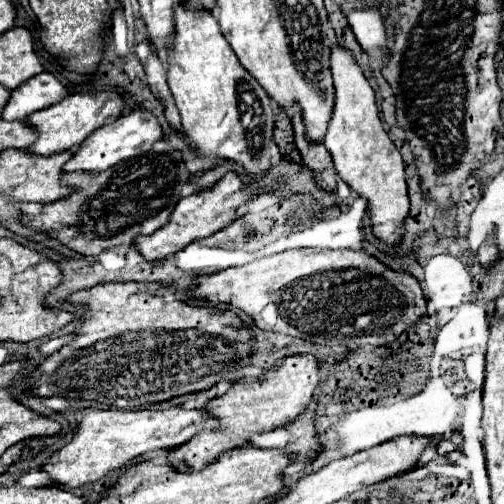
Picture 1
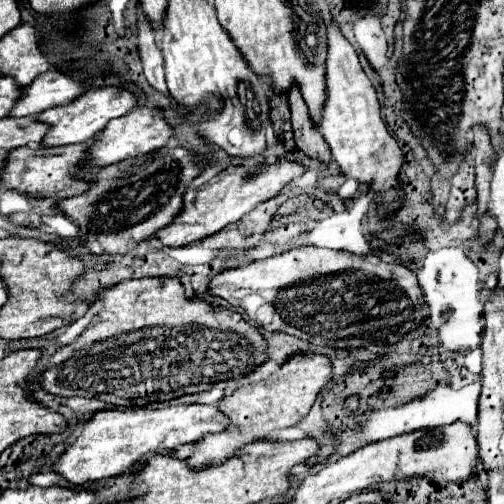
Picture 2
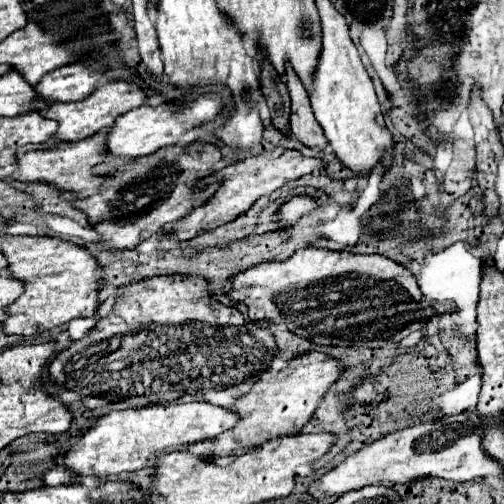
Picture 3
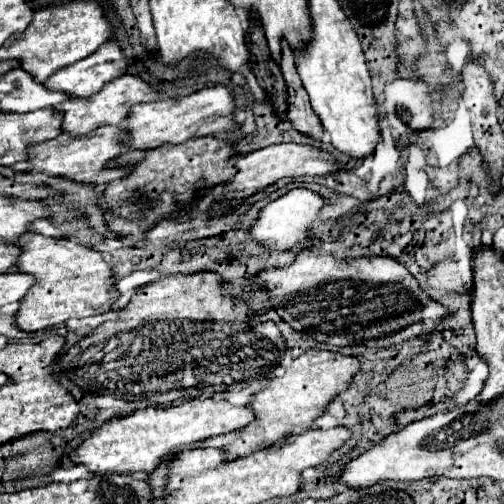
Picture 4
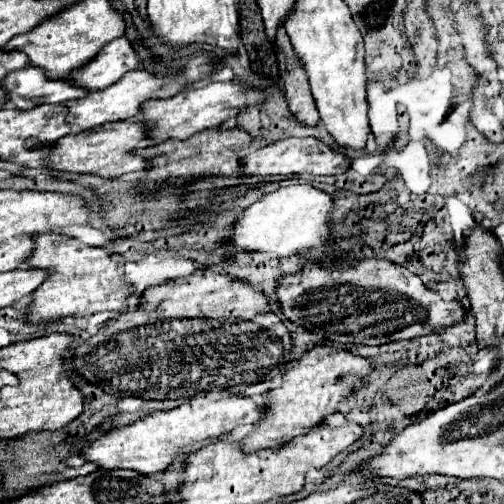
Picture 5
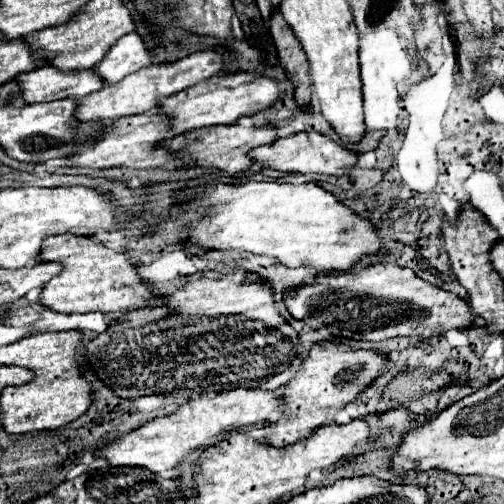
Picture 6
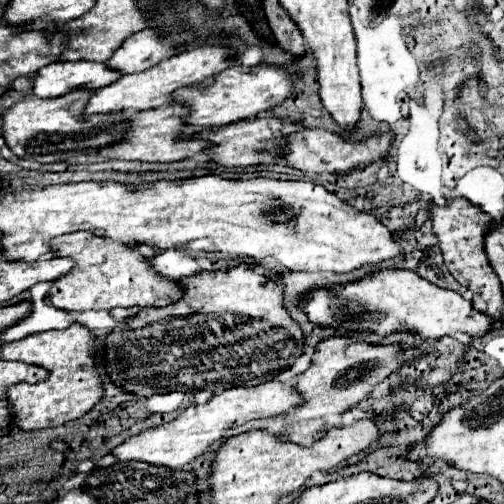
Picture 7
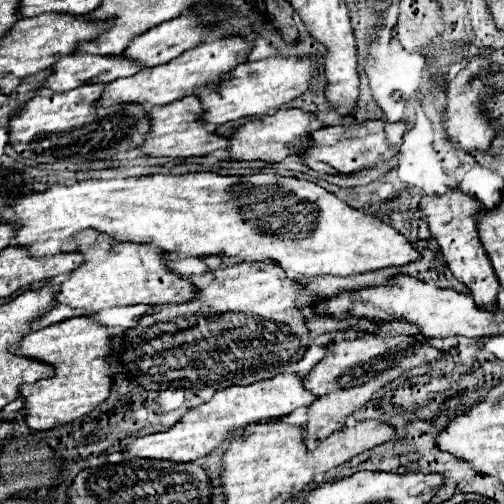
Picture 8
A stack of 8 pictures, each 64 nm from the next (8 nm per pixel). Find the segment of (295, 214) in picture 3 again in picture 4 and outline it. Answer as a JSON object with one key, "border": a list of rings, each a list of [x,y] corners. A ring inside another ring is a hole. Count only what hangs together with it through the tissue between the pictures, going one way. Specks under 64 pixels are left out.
{"border":[[[294,188],[288,194],[280,196],[278,200],[272,200],[266,204],[266,208],[260,212],[260,218],[250,228],[250,234],[254,240],[264,242],[268,246],[268,250],[292,248],[298,242],[298,238],[304,240],[308,236],[310,224],[320,214],[322,206],[324,206],[324,200],[316,192],[304,190],[304,188]]]}

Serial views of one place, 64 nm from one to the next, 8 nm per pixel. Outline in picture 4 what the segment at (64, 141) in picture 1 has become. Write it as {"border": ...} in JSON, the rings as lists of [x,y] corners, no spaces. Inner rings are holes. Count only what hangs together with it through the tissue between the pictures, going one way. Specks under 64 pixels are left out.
{"border":[[[124,74],[108,84],[104,84],[104,88],[90,96],[90,98],[74,98],[74,100],[66,100],[66,102],[60,102],[56,104],[56,112],[60,112],[64,116],[62,120],[62,130],[66,134],[72,134],[72,136],[84,136],[84,134],[90,134],[92,130],[96,130],[98,126],[106,126],[106,124],[112,124],[112,126],[118,126],[122,124],[122,120],[128,116],[130,108],[134,104],[140,104],[140,102],[154,102],[158,98],[164,98],[162,92],[154,92],[154,88],[146,82],[142,82],[138,76],[130,76],[130,74]]]}

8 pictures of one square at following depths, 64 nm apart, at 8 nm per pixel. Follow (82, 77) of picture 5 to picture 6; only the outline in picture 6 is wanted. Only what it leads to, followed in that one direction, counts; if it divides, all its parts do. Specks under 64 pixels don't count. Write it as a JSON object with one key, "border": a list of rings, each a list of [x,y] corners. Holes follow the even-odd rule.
{"border":[[[132,32],[120,38],[94,68],[104,84],[116,84],[120,78],[148,64],[152,64],[152,52],[146,48],[142,38]]]}

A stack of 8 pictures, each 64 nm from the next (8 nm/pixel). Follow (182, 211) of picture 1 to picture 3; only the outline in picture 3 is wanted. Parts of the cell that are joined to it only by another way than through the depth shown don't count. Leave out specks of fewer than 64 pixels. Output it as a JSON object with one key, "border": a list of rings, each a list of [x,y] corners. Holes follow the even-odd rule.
{"border":[[[276,148],[272,152],[264,152],[260,156],[252,156],[248,160],[226,166],[224,170],[220,170],[208,178],[210,184],[214,184],[214,182],[220,184],[220,188],[212,194],[212,198],[206,200],[202,206],[194,208],[190,214],[186,214],[176,224],[172,224],[166,232],[174,234],[178,240],[192,240],[202,232],[214,230],[226,222],[236,220],[240,214],[248,212],[260,196],[268,196],[274,190],[282,188],[286,182],[298,180],[300,176],[310,174],[310,172],[320,170],[320,168],[324,168],[324,164],[318,158],[306,158],[296,150],[284,150],[284,148]]]}

